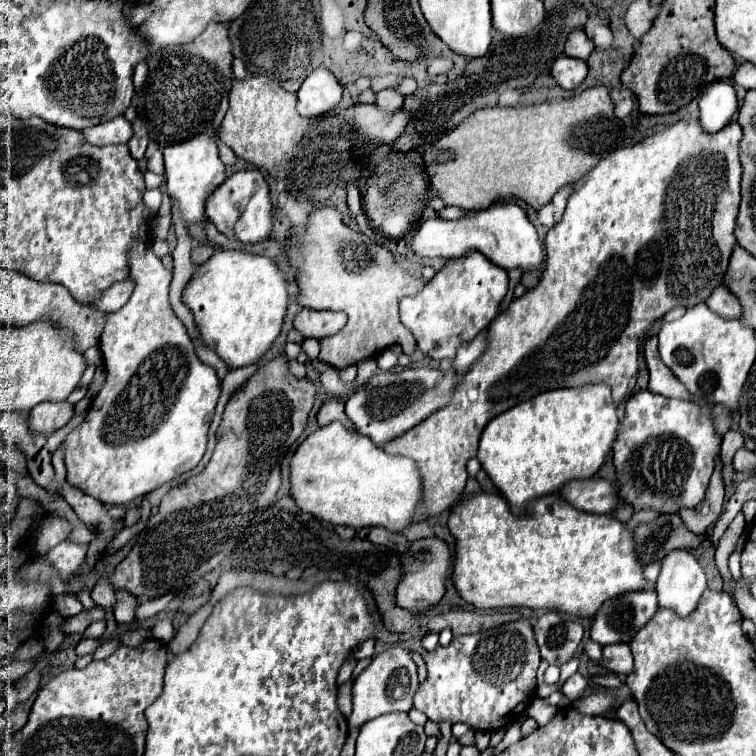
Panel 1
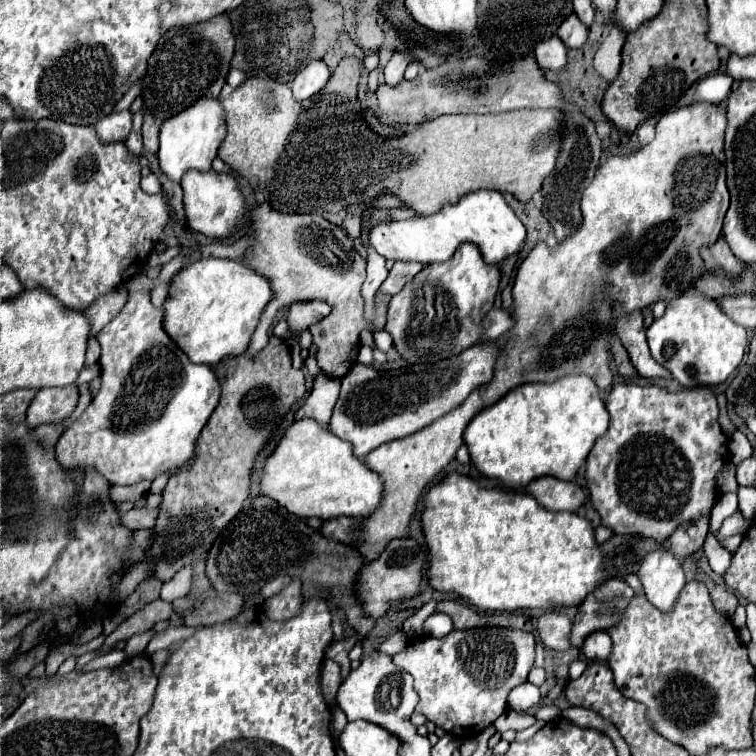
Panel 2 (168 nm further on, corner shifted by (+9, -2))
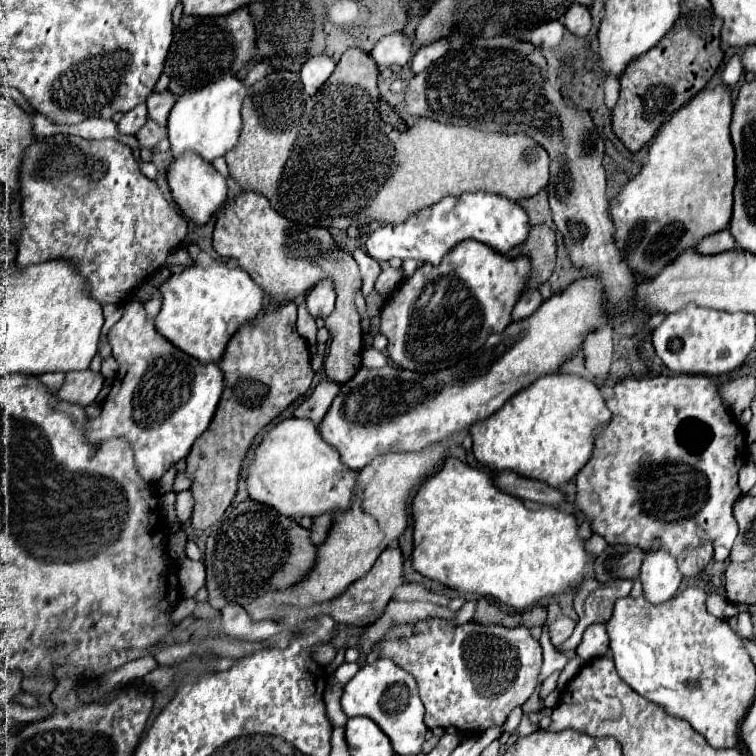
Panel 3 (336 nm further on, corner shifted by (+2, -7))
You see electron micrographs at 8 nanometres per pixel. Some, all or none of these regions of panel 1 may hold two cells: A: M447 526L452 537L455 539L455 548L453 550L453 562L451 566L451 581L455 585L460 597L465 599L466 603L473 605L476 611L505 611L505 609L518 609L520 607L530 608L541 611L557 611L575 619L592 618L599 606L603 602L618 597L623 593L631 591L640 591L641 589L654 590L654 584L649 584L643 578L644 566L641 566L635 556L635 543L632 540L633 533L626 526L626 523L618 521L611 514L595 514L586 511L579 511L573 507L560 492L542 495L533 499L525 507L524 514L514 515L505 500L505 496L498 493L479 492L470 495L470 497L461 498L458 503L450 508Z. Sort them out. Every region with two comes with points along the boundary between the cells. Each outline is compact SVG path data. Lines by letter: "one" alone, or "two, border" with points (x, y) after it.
A: one

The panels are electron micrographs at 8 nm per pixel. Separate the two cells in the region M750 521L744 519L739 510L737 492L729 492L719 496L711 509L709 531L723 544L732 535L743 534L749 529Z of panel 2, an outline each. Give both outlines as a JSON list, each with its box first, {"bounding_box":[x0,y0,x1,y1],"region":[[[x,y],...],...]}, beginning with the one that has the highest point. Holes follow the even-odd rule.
[{"bounding_box":[709,492,739,534],"region":[[[729,492],[719,496],[719,499],[716,500],[714,507],[711,509],[709,531],[711,531],[712,534],[716,534],[723,520],[729,517],[730,514],[735,513],[736,510],[739,510],[737,492]]]},{"bounding_box":[716,510,750,544],"region":[[[736,510],[735,513],[730,514],[729,517],[723,520],[723,523],[716,532],[716,539],[723,544],[725,540],[732,537],[732,535],[743,534],[747,529],[749,529],[750,521],[744,519],[740,510]]]}]

